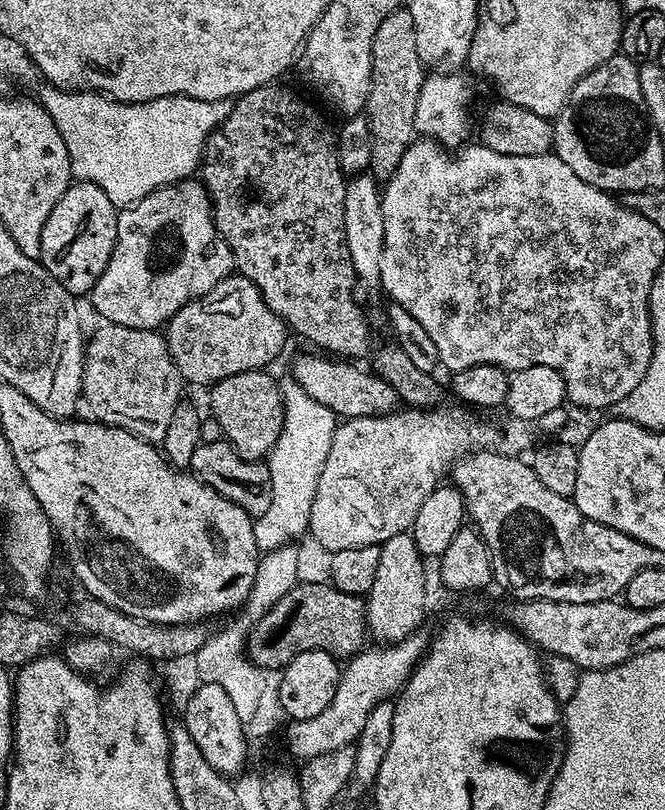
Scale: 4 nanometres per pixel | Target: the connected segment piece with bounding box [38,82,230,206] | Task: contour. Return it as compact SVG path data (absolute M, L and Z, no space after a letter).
M44 82L38 100L50 118L54 118L54 126L58 126L62 142L66 142L73 177L77 181L98 186L98 190L102 190L102 194L106 194L106 198L110 198L110 202L117 206L136 204L155 188L164 188L168 184L178 184L181 180L189 179L195 173L192 171L201 167L202 153L210 137L223 124L230 111L227 99L199 100L189 96L167 96L141 104L123 104L121 100L114 100L103 92L74 91Z

